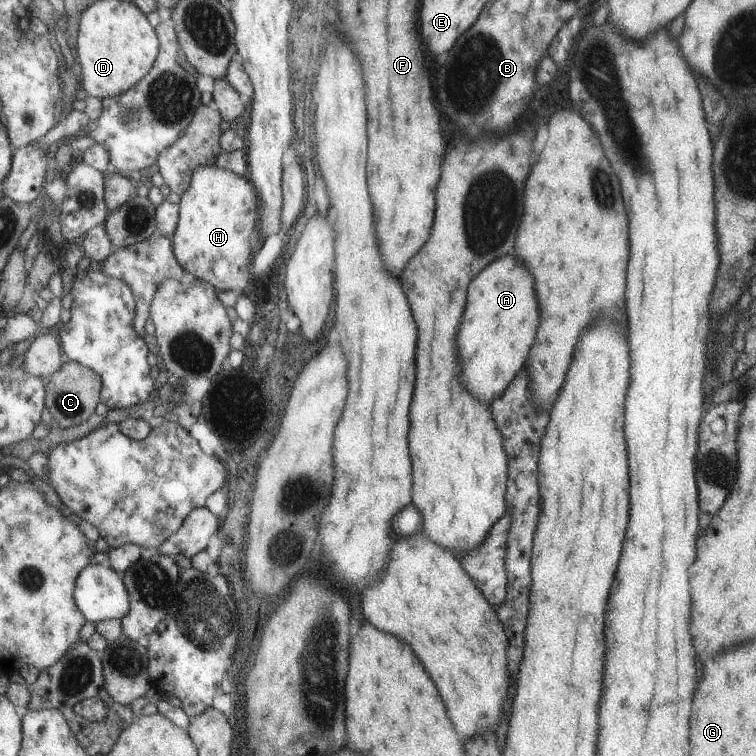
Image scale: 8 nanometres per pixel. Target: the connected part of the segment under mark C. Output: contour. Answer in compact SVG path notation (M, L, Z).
M70 360L49 377L47 386L48 410L62 428L78 426L92 416L96 406L101 402L102 387L103 382L97 372L77 361Z

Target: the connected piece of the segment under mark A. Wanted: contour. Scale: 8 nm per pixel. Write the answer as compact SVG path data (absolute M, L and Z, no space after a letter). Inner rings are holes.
M512 256L498 258L472 282L472 290L468 290L468 314L464 314L460 338L456 338L460 366L464 366L460 380L468 386L468 392L476 394L480 402L494 402L527 364L536 328L538 306L532 276Z

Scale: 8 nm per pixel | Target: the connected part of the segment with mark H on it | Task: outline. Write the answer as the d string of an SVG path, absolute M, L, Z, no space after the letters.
M200 166L195 170L195 174L192 176L191 186L186 193L181 194L179 202L179 221L172 235L171 241L173 243L173 254L179 265L185 270L188 277L200 279L203 282L208 282L214 288L222 288L224 290L242 290L248 286L250 282L250 272L248 272L248 264L250 264L250 252L252 252L252 242L250 238L254 236L254 226L256 226L256 220L258 220L258 212L256 212L256 196L254 196L254 190L248 180L242 180L240 174L234 174L230 170L224 170L224 168L218 168L218 166Z

